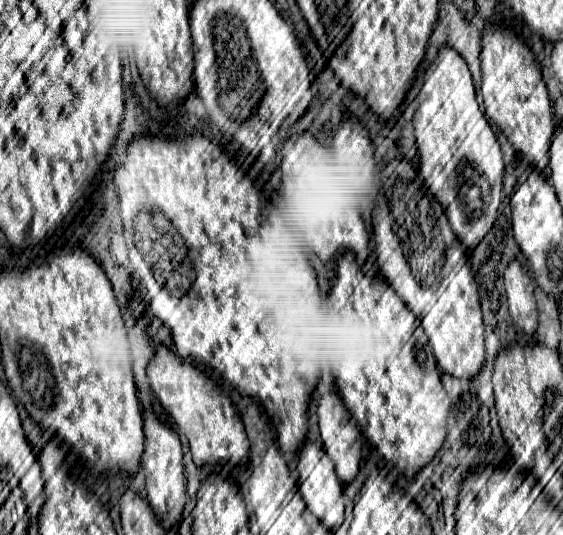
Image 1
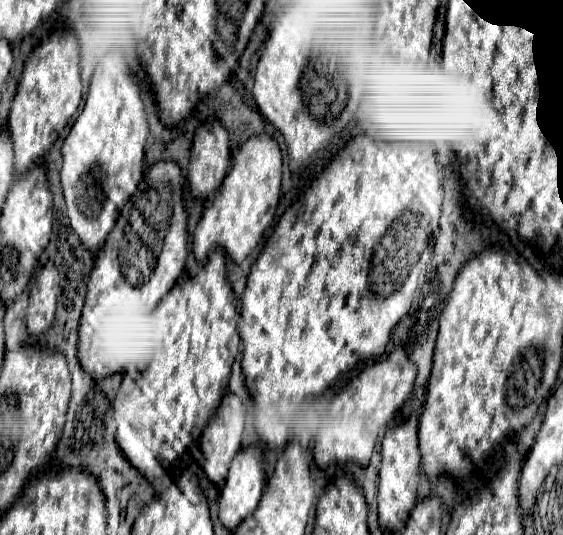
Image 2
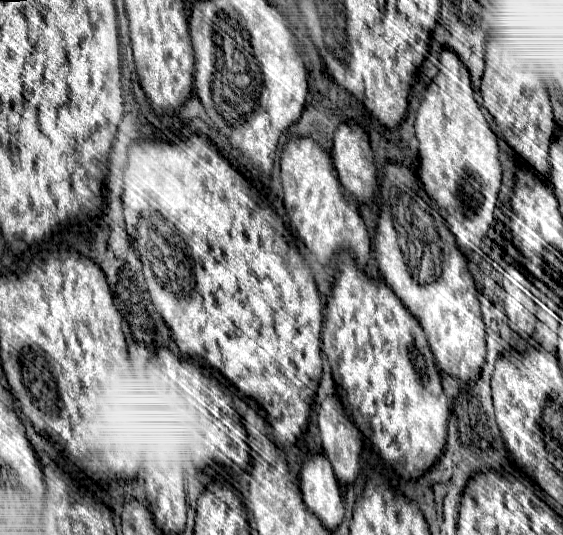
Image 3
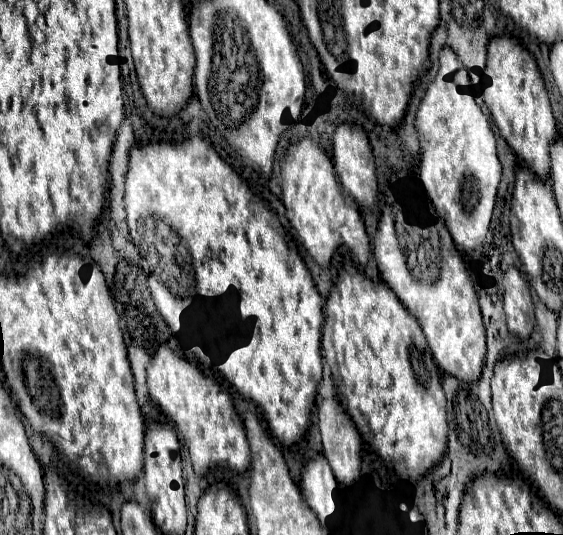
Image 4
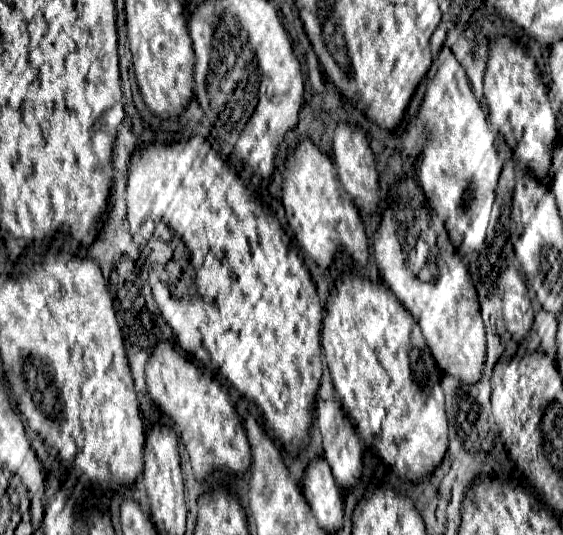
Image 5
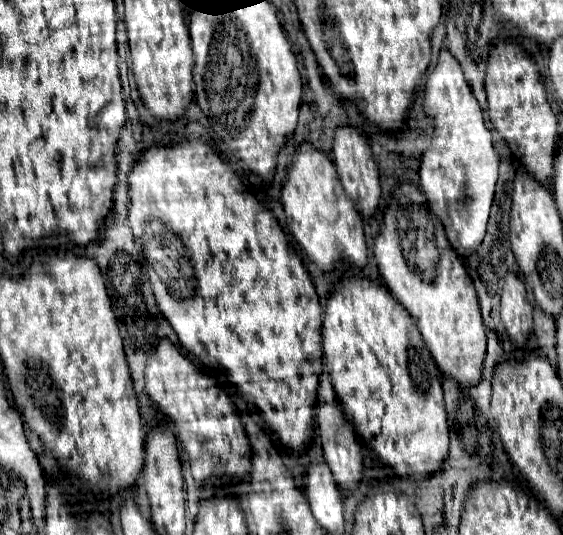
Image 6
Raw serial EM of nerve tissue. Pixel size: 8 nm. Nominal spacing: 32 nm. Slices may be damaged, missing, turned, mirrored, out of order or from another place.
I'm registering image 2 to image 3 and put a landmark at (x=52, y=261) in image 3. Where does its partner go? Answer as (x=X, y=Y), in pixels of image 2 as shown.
(x=510, y=261)

